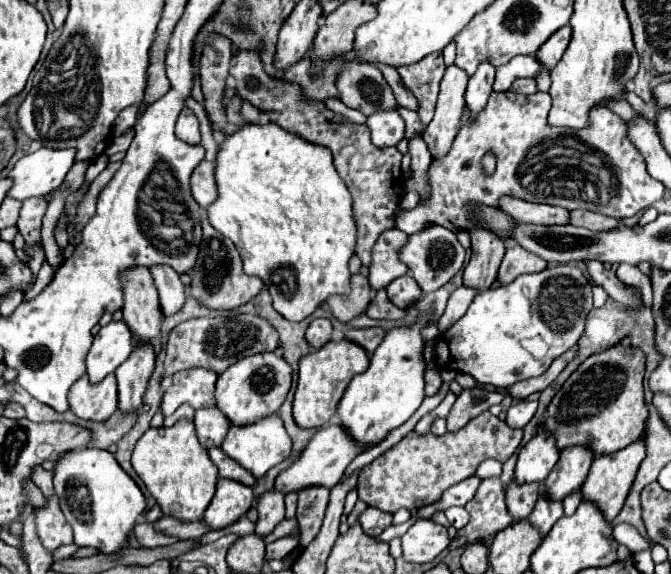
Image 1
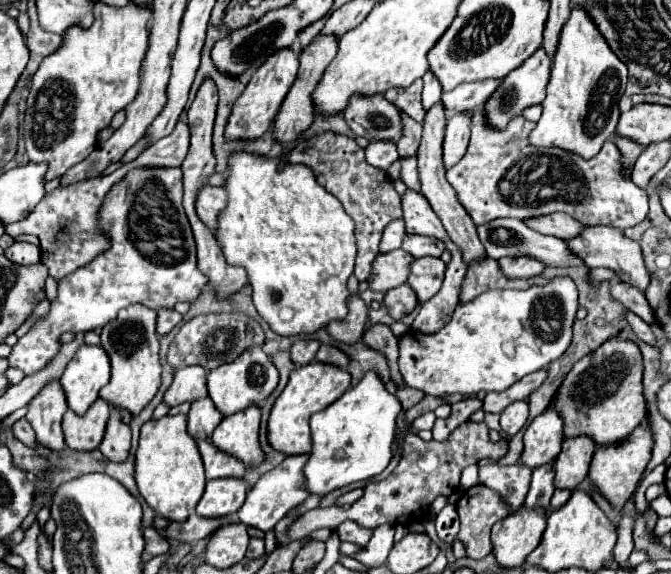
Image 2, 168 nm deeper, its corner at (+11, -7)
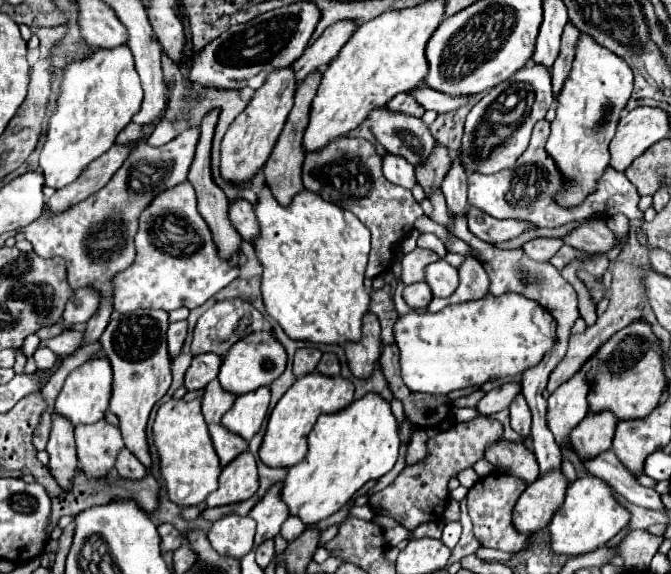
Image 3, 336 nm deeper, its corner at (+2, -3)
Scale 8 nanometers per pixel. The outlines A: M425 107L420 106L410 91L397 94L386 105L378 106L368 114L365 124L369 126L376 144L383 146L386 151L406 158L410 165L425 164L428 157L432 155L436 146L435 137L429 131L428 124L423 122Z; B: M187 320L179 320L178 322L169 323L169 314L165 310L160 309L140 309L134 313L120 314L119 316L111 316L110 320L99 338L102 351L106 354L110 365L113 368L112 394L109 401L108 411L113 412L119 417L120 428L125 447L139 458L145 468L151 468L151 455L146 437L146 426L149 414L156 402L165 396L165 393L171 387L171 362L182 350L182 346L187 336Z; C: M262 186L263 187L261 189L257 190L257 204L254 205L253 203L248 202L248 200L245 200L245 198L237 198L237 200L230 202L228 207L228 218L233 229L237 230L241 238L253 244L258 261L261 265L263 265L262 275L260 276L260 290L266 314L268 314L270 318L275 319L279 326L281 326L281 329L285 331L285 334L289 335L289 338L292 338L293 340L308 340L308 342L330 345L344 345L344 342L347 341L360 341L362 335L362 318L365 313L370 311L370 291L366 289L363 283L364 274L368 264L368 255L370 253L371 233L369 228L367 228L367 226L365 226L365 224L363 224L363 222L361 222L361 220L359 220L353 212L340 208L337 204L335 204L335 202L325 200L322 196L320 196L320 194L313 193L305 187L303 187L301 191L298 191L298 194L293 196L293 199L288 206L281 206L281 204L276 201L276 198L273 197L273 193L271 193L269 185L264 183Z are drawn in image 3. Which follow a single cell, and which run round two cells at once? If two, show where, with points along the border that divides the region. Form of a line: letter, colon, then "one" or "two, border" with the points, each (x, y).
A: two, border (385, 105), (392, 110), (421, 118)
B: two, border (170, 323), (166, 329), (166, 342), (169, 356), (172, 359)
C: two, border (254, 205), (253, 211), (258, 233), (250, 241)

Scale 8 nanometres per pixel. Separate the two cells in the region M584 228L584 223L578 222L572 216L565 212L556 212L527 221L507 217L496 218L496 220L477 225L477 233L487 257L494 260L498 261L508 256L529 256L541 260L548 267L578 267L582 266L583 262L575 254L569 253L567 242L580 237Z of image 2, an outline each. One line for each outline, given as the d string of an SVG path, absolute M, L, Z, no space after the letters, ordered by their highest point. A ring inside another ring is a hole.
M565 212L532 218L525 221L525 225L541 234L560 238L561 241L566 241L566 243L573 238L580 237L580 233L583 233L585 228L584 223L578 222Z
M507 217L496 218L496 220L477 225L477 233L487 257L497 261L508 256L529 256L541 260L548 267L578 267L583 265L581 258L569 253L566 241L532 230L528 225L525 225L523 220Z

